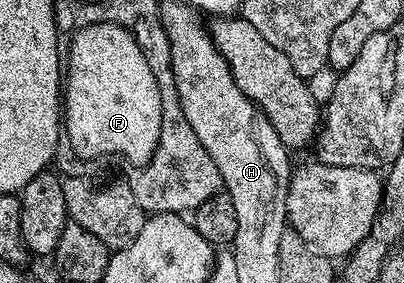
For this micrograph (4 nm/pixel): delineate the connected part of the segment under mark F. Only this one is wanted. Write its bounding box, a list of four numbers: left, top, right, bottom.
[62,22,162,168]

